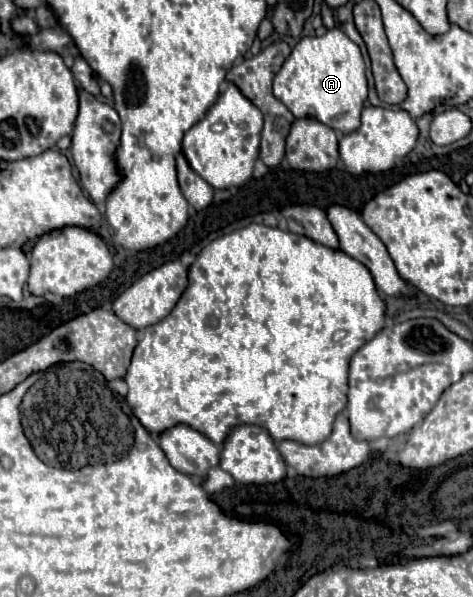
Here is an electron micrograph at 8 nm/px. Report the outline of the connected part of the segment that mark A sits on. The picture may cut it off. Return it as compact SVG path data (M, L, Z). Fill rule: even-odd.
M329 29L321 37L303 37L293 49L291 55L281 65L279 73L273 79L273 95L297 117L313 117L321 121L323 125L335 129L337 133L351 133L361 123L361 109L367 99L367 77L365 77L365 63L361 57L359 47L341 31L341 29Z

